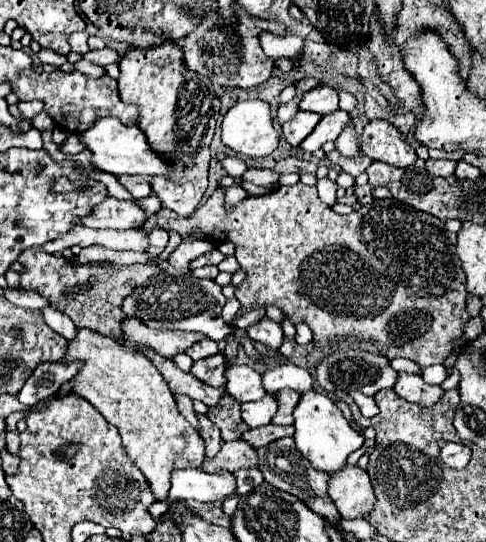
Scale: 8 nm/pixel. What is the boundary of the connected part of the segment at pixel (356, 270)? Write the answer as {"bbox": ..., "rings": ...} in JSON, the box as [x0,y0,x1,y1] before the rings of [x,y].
{"bbox":[42,183,470,367],"rings":[[[296,183],[290,187],[280,187],[276,193],[264,197],[248,197],[234,205],[230,211],[225,209],[226,188],[218,188],[202,203],[194,215],[178,217],[170,209],[160,209],[148,217],[144,231],[128,229],[88,229],[82,225],[72,227],[60,239],[42,245],[48,253],[60,253],[68,247],[80,245],[104,245],[108,249],[132,249],[144,251],[148,247],[146,231],[160,227],[166,231],[176,231],[182,239],[188,235],[194,239],[208,239],[222,243],[232,241],[236,245],[236,259],[240,267],[248,273],[246,281],[238,285],[236,299],[240,301],[238,317],[256,309],[276,305],[290,321],[306,323],[314,333],[314,347],[326,351],[350,337],[358,341],[374,343],[380,355],[388,359],[406,357],[416,361],[420,367],[434,363],[444,363],[456,347],[456,341],[464,335],[464,325],[470,321],[466,311],[466,275],[460,265],[456,251],[456,233],[444,227],[444,221],[430,213],[422,213],[396,199],[374,199],[370,205],[362,205],[350,215],[338,215],[328,205],[324,205],[316,193],[316,187]]]}

